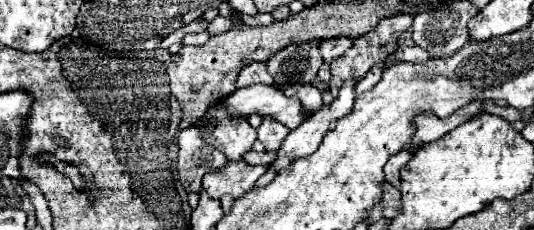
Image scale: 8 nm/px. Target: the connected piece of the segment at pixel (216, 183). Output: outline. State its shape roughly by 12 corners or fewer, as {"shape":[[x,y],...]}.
{"shape":[[230,162],[208,172],[204,190],[220,200],[244,196],[264,166]]}

